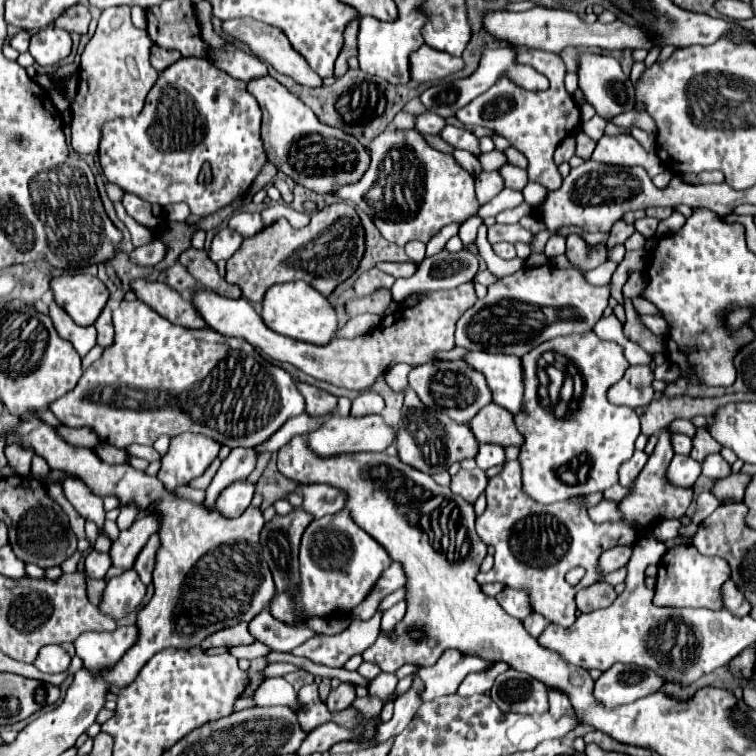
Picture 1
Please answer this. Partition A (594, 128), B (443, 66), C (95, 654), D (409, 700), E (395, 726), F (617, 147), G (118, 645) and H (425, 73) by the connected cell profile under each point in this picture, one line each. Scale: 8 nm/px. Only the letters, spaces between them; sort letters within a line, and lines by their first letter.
A
B H
C G
D E
F

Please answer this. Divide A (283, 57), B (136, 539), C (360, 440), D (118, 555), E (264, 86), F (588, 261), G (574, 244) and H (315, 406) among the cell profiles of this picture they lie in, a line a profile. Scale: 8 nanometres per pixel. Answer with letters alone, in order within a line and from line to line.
A
B D
C
E
F G
H

